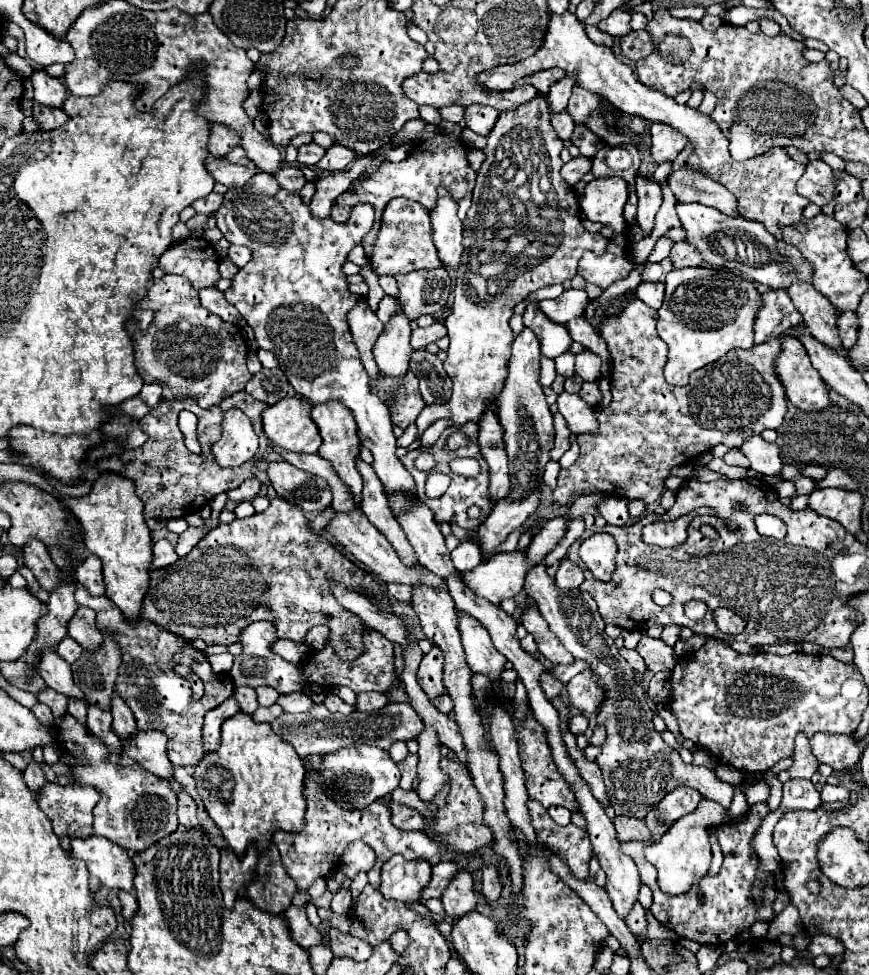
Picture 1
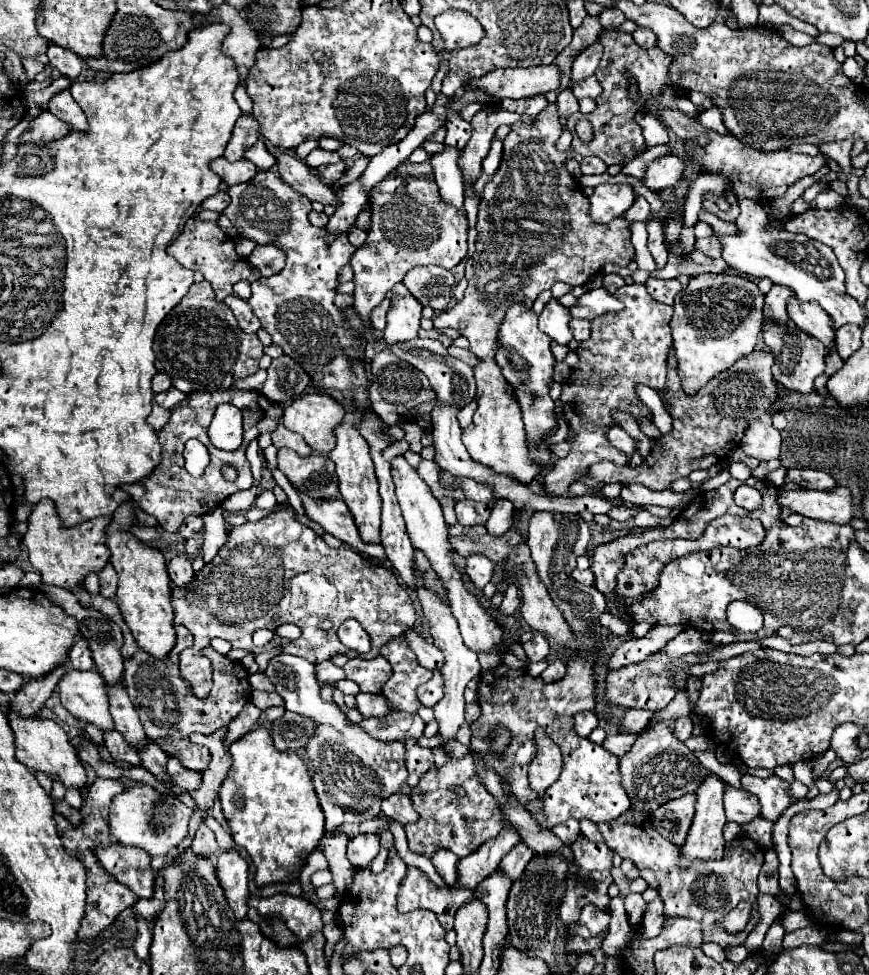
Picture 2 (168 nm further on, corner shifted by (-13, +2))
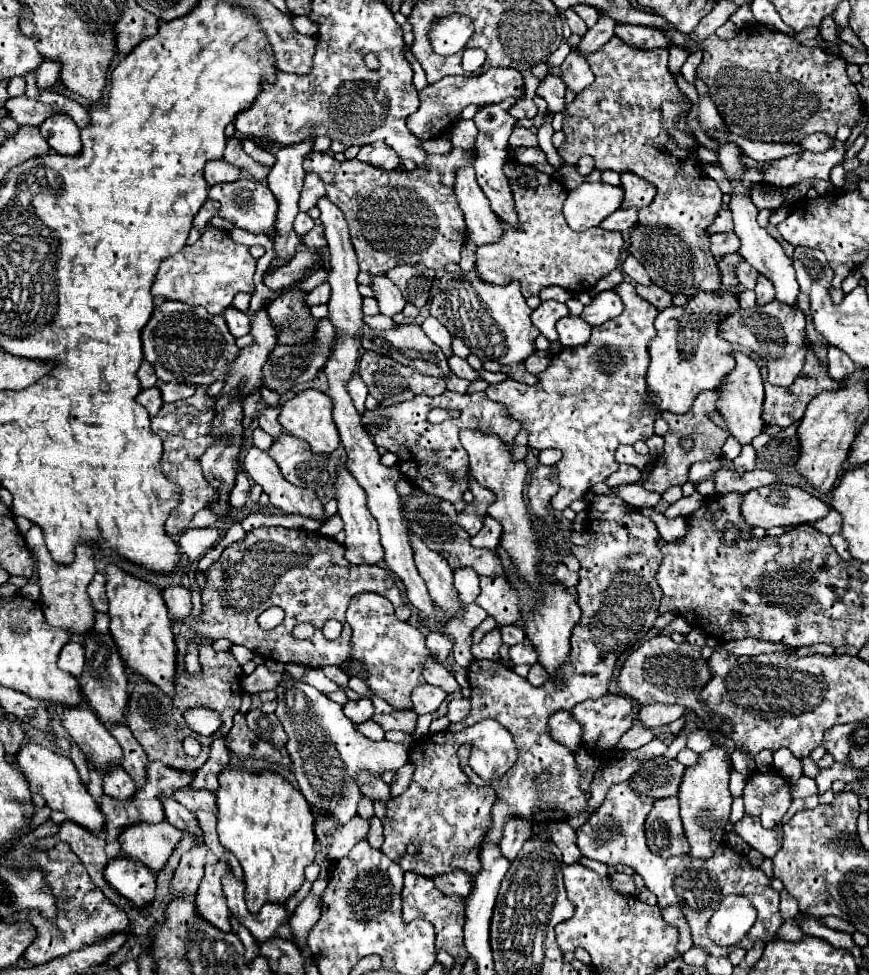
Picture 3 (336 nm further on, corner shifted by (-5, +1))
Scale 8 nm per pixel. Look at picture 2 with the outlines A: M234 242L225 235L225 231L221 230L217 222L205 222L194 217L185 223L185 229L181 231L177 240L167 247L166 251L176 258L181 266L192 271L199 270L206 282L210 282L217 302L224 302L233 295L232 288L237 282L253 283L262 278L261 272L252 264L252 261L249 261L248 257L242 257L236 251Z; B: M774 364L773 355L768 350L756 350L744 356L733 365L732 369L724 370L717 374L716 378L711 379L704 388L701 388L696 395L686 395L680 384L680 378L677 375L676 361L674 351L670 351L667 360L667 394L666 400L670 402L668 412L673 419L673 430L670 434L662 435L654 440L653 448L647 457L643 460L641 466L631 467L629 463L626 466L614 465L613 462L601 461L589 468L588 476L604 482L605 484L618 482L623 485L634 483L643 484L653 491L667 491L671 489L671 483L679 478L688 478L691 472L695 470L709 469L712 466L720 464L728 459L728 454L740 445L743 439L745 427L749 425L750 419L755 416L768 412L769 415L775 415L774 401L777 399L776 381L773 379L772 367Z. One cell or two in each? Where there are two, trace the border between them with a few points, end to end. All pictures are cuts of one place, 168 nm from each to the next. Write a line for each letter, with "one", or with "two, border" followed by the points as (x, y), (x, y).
A: one
B: one

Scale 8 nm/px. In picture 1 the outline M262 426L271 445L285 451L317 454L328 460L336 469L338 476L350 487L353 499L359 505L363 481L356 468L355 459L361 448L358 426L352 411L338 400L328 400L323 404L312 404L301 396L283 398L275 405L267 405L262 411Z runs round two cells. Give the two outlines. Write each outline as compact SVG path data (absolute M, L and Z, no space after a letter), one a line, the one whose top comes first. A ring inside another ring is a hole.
M301 396L283 398L262 411L262 426L271 445L285 451L317 454L322 438L310 418L313 404Z
M328 400L328 402L323 402L323 404L314 404L310 410L310 418L317 424L322 438L322 445L318 449L318 455L332 463L338 476L350 487L353 499L359 505L363 481L356 468L355 459L361 448L361 440L358 437L358 426L352 411L338 400Z

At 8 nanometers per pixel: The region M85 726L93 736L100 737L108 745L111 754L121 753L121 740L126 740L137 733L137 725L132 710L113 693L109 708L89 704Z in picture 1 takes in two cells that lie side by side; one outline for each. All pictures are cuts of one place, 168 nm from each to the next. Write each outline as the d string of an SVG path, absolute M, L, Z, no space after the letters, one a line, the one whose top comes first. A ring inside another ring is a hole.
M113 693L110 709L113 715L113 728L121 740L126 740L137 733L137 725L132 710L120 699L118 694Z
M89 704L87 706L85 726L88 727L93 736L100 737L100 740L108 745L108 751L111 754L122 754L121 739L116 734L116 731L114 731L111 709Z

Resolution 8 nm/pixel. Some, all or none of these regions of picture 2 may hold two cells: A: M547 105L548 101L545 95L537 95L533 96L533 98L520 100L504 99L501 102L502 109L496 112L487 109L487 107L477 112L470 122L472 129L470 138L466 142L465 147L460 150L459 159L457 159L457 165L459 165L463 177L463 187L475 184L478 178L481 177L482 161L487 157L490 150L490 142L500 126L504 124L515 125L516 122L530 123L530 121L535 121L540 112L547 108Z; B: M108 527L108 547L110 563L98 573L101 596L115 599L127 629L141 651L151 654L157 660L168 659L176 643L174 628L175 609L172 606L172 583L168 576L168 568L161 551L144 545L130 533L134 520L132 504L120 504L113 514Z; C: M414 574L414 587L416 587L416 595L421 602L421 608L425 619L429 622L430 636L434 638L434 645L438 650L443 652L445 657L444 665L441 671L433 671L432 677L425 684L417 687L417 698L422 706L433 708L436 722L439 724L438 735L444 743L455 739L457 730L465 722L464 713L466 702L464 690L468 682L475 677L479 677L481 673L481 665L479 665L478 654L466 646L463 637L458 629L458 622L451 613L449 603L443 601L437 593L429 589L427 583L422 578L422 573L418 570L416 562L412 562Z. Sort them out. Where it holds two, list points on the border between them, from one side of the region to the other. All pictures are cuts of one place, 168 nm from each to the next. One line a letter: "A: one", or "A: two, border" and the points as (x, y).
A: two, border (502, 109), (519, 113), (535, 117)
B: two, border (110, 562), (117, 579), (115, 598)
C: two, border (440, 671), (443, 679), (443, 695), (432, 707)

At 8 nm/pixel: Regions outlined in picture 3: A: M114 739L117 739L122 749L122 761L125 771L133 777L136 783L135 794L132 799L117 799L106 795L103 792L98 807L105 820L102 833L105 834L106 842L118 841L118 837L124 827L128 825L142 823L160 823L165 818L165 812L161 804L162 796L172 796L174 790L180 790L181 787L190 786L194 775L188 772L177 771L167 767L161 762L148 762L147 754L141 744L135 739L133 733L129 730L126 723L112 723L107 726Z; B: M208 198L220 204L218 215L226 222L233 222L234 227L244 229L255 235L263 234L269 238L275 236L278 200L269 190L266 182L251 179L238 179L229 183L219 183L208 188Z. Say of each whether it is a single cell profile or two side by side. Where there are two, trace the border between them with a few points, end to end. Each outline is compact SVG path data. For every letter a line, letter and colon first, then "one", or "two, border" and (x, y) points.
A: two, border (148, 762), (145, 765), (144, 781), (136, 788)
B: one

